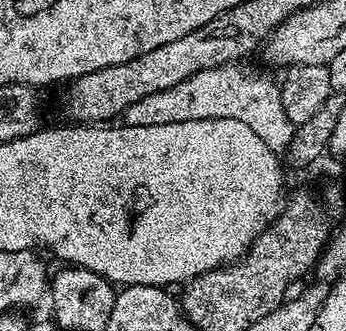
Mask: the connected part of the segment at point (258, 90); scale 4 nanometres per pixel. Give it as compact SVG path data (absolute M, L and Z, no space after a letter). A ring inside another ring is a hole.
M240 65L217 66L215 69L203 69L188 77L186 81L174 84L173 88L165 88L160 92L143 96L131 104L121 115L124 125L133 127L154 127L156 124L182 123L183 120L197 119L233 119L239 120L252 129L253 132L276 154L284 153L293 142L294 127L287 119L287 112L283 109L280 85L265 74L249 72L241 69Z

